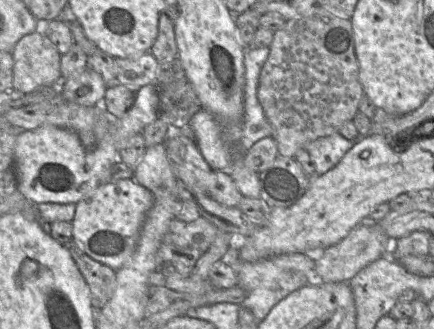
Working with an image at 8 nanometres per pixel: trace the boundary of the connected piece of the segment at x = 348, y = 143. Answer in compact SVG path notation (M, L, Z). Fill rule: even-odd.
M337 132L306 144L305 149L315 165L315 176L323 175L335 167L356 142L356 140L344 138Z

